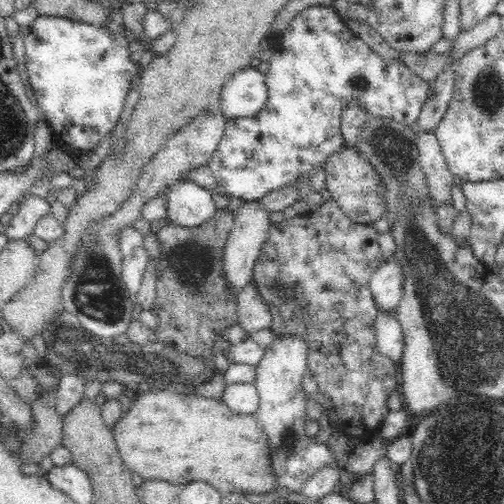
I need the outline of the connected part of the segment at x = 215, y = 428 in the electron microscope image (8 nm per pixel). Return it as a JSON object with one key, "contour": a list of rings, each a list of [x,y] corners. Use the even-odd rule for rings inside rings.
{"contour":[[[162,387],[162,389],[149,388],[148,391],[141,391],[135,394],[130,402],[126,411],[120,414],[120,418],[117,420],[117,424],[111,429],[114,441],[117,445],[117,450],[120,459],[124,462],[127,470],[131,475],[140,476],[144,481],[161,480],[166,481],[178,486],[183,486],[192,481],[204,481],[211,484],[213,488],[216,488],[221,494],[226,493],[240,493],[251,492],[252,494],[267,494],[277,489],[276,481],[274,481],[274,474],[270,465],[270,454],[269,443],[266,434],[258,426],[256,417],[254,415],[237,415],[232,413],[226,403],[221,399],[206,398],[198,396],[196,394],[181,394],[174,391],[169,391]],[[242,418],[248,418],[248,424],[242,424]]]}

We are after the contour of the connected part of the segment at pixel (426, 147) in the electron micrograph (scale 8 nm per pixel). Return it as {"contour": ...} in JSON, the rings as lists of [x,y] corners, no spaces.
{"contour":[[[421,130],[417,134],[417,147],[419,148],[419,163],[425,172],[432,202],[436,207],[452,203],[450,192],[459,181],[449,171],[434,131]]]}

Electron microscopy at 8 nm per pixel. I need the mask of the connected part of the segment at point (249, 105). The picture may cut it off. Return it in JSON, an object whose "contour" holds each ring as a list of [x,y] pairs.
{"contour":[[[245,67],[237,70],[224,84],[220,96],[220,111],[228,122],[249,121],[267,102],[265,74]]]}

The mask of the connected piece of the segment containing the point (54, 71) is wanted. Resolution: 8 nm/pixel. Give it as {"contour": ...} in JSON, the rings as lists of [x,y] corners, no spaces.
{"contour":[[[39,16],[32,26],[20,29],[25,44],[25,72],[36,97],[36,106],[41,108],[42,118],[52,128],[56,146],[62,146],[73,158],[96,148],[100,140],[106,138],[106,133],[115,128],[131,90],[130,78],[140,68],[130,59],[128,40],[104,25],[94,26],[58,16]]]}

